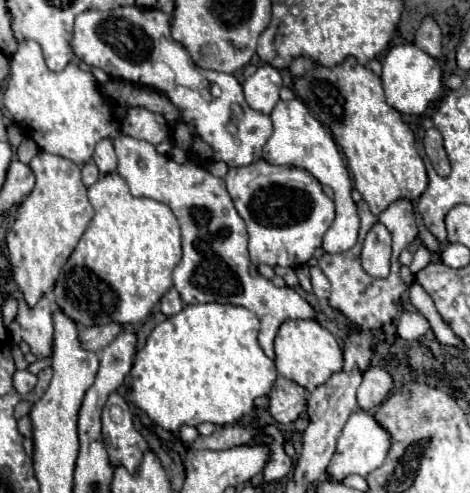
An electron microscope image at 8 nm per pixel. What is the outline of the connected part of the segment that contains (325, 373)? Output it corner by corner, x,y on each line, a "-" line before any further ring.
286,321
276,335
276,369
278,375
292,379
306,391
314,391
320,383
326,383
340,367
344,367
344,355
334,335
318,321

